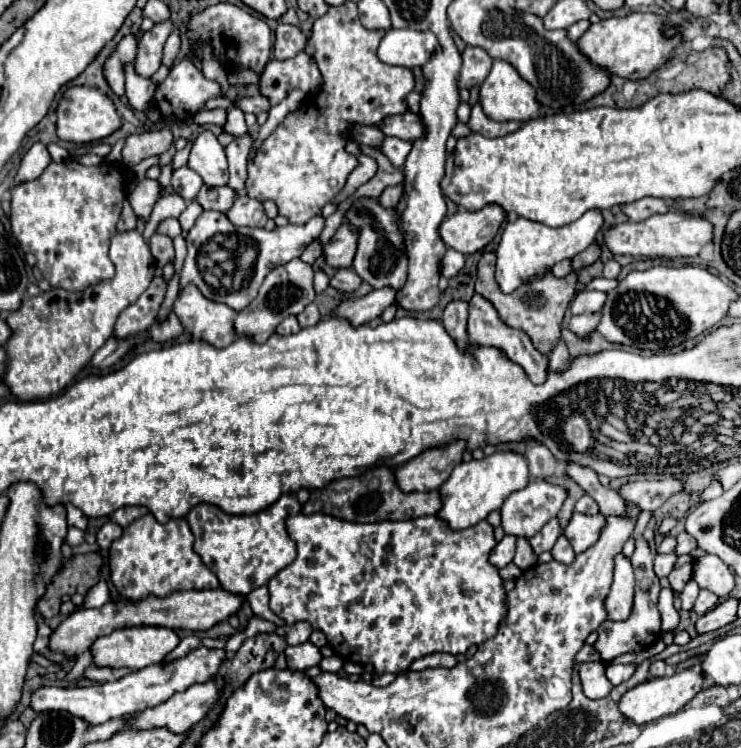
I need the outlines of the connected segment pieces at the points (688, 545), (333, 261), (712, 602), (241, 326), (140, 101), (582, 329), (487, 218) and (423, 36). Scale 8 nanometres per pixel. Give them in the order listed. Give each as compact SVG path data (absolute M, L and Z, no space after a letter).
M682 532L682 534L678 534L678 546L676 546L676 554L680 556L680 554L690 554L692 552L692 548L696 548L696 544L692 542L692 536L688 534L688 532Z
M342 222L336 234L324 244L324 254L326 264L336 270L352 266L352 258L356 254L356 232L352 232L348 222Z
M700 590L698 600L696 600L696 604L694 604L694 612L698 612L698 614L702 616L702 614L710 612L718 602L720 602L720 600L718 600L718 596L716 596L714 592L710 592L710 590Z
M294 258L282 266L276 266L274 270L270 270L270 274L266 276L264 284L258 290L258 296L250 302L250 306L246 306L242 312L238 312L234 326L238 336L250 336L256 342L266 342L270 338L270 334L276 330L276 326L290 314L300 314L316 296L314 288L312 288L312 280L314 280L314 270L310 264L302 262L300 258Z
M128 70L126 84L132 86L132 88L126 88L126 98L128 98L130 108L148 114L154 100L154 90L156 90L152 80L142 80L134 70Z
M580 314L580 316L572 316L568 322L568 328L578 334L578 336L588 336L590 332L596 330L596 322L600 322L600 314Z
M488 204L478 212L460 208L442 222L440 236L446 246L462 252L464 256L474 254L492 242L504 222L504 216L506 212L496 204Z
M388 30L378 46L378 58L388 66L414 68L422 66L438 48L438 38L432 32Z

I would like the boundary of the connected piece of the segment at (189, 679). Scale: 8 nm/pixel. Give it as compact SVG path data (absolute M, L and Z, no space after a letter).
M198 648L190 652L186 658L180 658L172 664L154 664L142 670L136 670L116 682L104 682L94 684L88 688L60 688L60 686L44 686L32 694L32 710L36 714L40 712L68 712L76 718L82 718L90 724L104 724L112 718L120 718L126 714L142 712L147 708L158 706L160 702L166 702L172 694L186 690L188 686L196 682L206 682L218 674L218 668L224 660L224 650L208 650Z

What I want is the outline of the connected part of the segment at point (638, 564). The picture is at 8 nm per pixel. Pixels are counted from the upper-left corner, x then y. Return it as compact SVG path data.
M644 538L636 540L636 550L630 558L634 566L634 576L636 576L636 598L634 598L634 610L628 620L624 622L612 622L606 620L598 628L598 640L594 648L600 652L604 662L610 662L612 658L626 654L626 652L642 652L650 648L658 638L660 638L660 612L658 612L658 594L660 594L660 582L658 576L652 570L654 554L648 548L648 542Z

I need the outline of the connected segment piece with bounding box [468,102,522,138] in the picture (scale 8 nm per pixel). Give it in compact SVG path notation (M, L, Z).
M476 102L476 104L472 106L472 116L470 116L470 122L468 122L468 128L470 128L472 132L484 134L484 136L488 136L488 138L496 138L496 136L510 134L512 130L518 130L520 126L522 126L522 122L514 122L514 120L510 120L510 122L494 122L494 120L490 120L490 118L484 114L480 102Z

